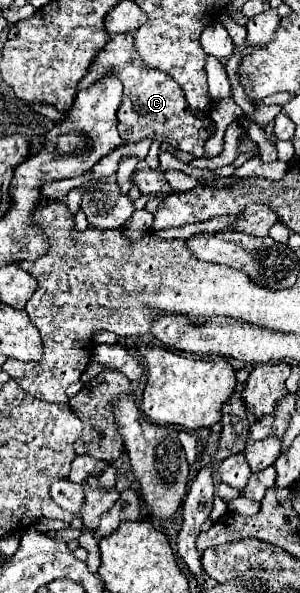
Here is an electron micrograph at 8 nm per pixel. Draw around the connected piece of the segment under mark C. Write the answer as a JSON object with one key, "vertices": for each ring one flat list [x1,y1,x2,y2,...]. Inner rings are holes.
{"vertices":[[122,33,114,35,104,49,96,55,88,73,80,79,78,91,88,89,106,75,116,75,124,85,124,97,118,107,118,131,124,143,138,143,144,137,150,137,158,143,168,143,180,151,186,151,194,157,206,157,204,143,210,139,210,127,204,123,204,113,190,109,182,87,166,73,150,69,142,63,134,47,134,35]]}

